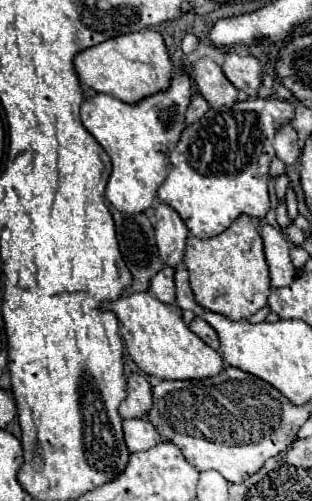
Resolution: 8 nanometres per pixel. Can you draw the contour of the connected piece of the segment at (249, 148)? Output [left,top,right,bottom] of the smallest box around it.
[157,98,295,238]

